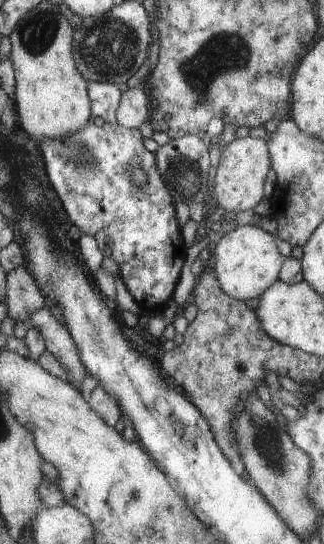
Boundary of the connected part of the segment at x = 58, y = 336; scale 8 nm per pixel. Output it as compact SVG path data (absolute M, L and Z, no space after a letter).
M42 305L40 309L30 313L26 324L28 327L38 329L38 333L41 333L45 340L45 351L55 357L58 363L68 371L70 379L74 381L73 387L78 388L86 371L80 363L78 351L76 351L68 331L64 329L64 325L61 324L56 313L46 305Z

